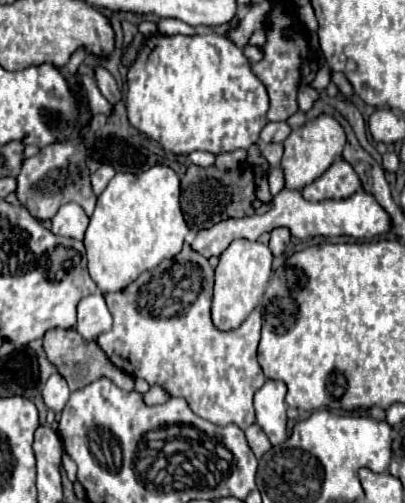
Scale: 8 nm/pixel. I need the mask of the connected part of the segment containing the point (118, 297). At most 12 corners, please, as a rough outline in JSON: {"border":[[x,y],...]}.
{"border":[[190,242],[128,288],[98,346],[122,372],[246,430],[260,310],[210,322]]}

